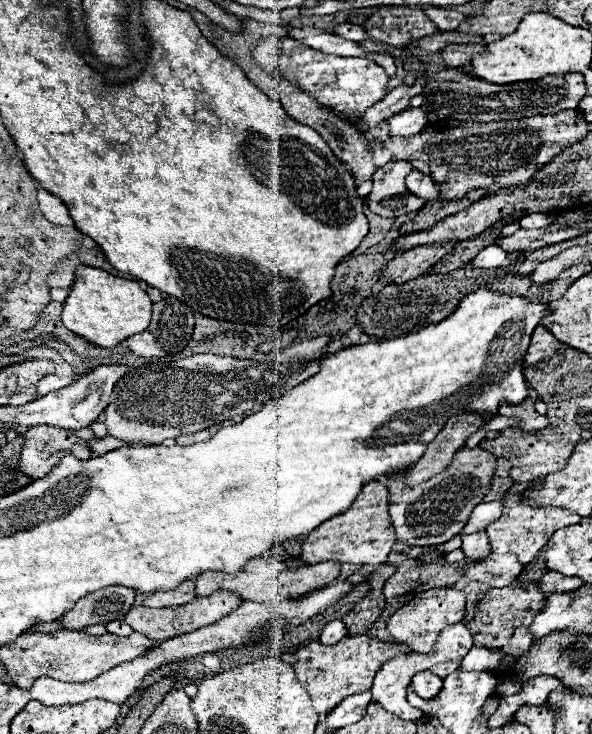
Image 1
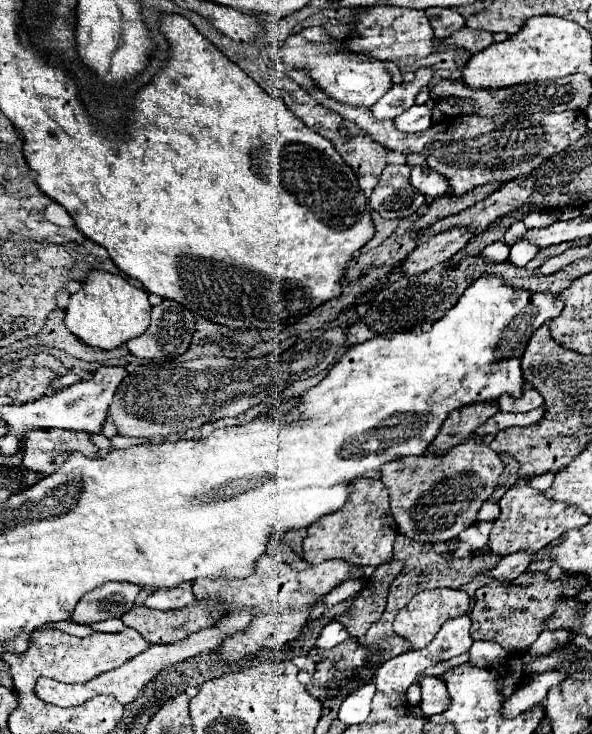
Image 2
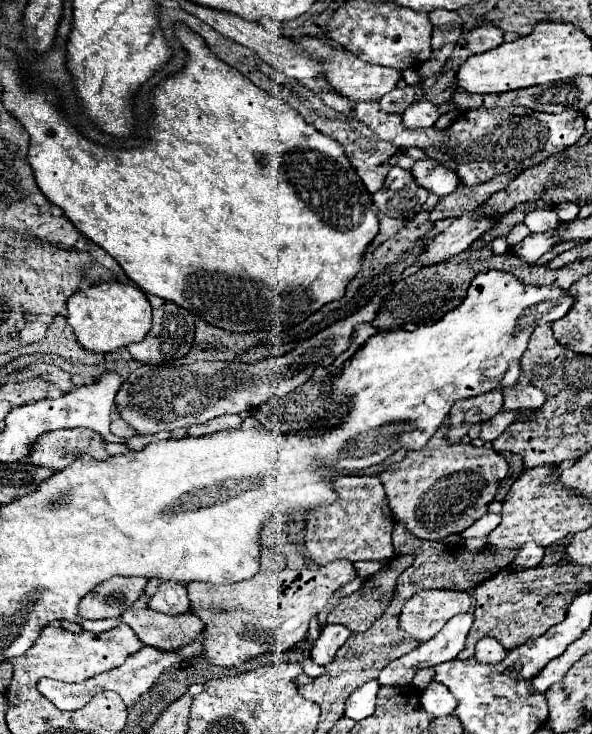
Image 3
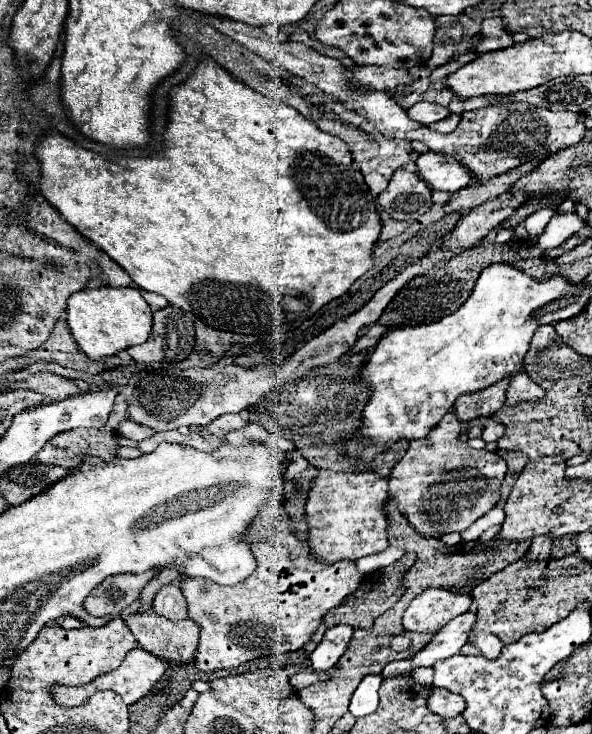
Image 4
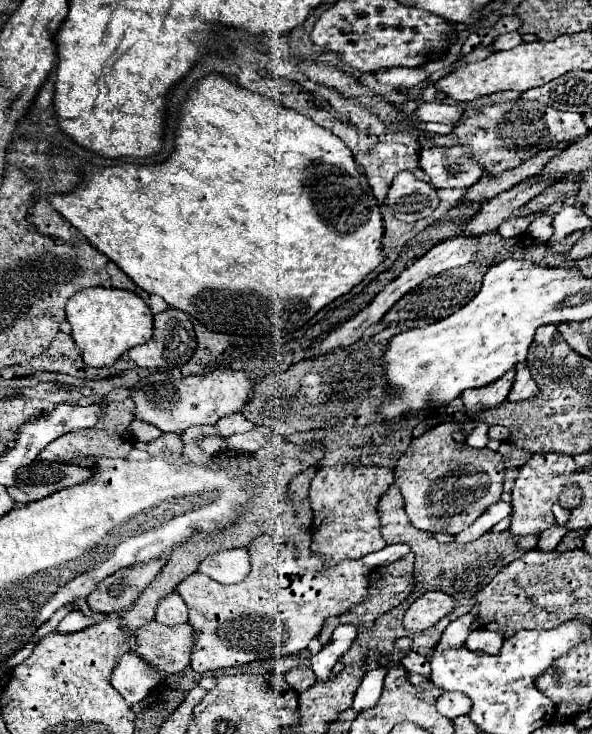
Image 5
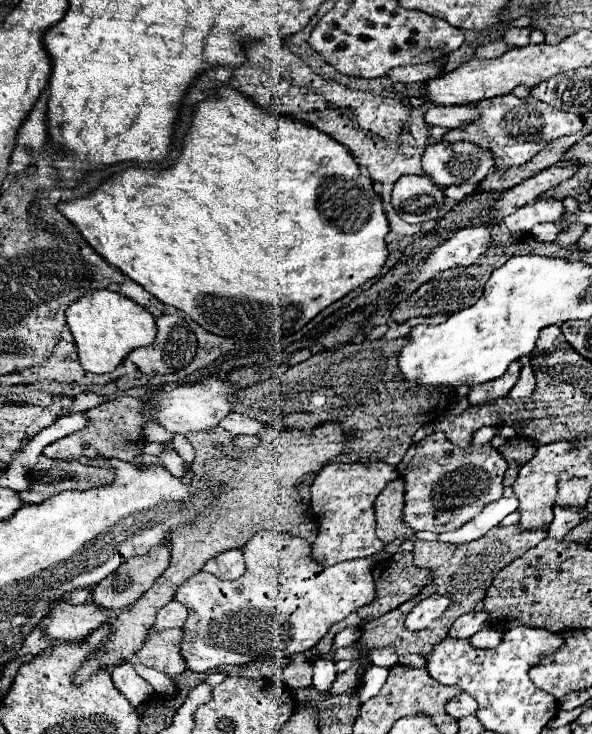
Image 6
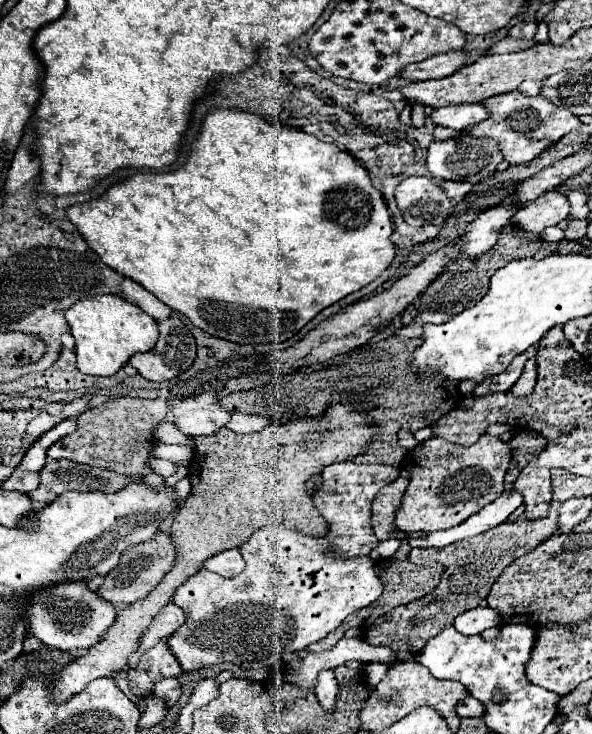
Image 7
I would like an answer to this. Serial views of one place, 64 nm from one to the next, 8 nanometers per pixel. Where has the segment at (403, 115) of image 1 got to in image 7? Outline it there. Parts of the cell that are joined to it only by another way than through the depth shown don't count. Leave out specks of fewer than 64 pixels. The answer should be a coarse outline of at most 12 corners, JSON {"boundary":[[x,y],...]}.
{"boundary":[[482,104],[432,110],[436,126],[456,132],[488,118]]}

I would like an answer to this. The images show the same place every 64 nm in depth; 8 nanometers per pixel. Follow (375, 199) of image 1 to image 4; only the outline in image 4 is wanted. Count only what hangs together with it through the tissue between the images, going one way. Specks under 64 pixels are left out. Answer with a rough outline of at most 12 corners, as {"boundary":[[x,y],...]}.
{"boundary":[[398,168],[378,204],[394,220],[432,206],[430,188]]}

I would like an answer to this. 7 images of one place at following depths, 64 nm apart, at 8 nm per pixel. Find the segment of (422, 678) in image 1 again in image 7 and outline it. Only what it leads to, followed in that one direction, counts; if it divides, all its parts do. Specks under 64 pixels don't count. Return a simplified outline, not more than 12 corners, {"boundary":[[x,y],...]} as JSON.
{"boundary":[[466,696],[456,704],[458,716],[482,716],[480,700]]}

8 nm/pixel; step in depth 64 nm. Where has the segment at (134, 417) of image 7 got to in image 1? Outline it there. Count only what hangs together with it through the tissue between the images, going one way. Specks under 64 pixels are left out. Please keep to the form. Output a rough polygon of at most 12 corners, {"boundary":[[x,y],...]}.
{"boundary":[[62,428],[26,432],[18,468],[46,476],[66,454],[90,458],[86,442]]}

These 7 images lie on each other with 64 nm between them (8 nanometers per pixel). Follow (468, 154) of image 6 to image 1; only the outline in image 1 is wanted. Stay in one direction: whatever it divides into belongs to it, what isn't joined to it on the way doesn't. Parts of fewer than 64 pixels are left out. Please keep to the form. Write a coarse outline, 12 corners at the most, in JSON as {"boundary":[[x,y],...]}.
{"boundary":[[418,170],[406,176],[406,188],[424,200],[436,200],[434,180]]}

